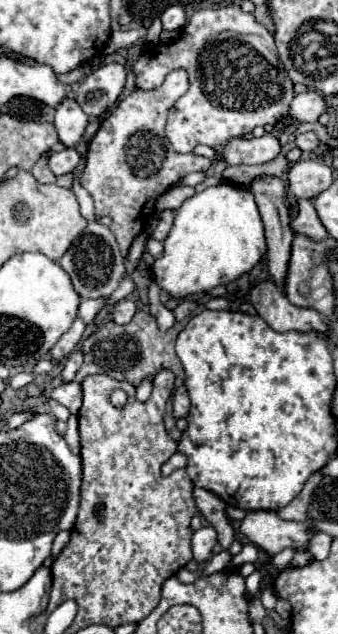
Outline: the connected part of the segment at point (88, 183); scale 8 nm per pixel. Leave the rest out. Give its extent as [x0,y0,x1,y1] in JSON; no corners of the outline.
[81,69,211,257]

